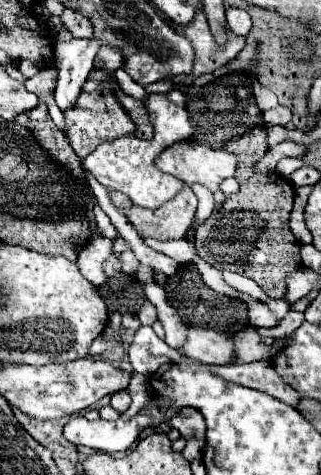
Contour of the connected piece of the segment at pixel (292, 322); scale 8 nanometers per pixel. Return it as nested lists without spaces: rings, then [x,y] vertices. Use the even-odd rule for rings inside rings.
[[[288,312],[284,318],[282,318],[282,322],[278,324],[278,328],[272,328],[269,331],[269,328],[257,328],[258,334],[261,338],[286,338],[286,336],[290,336],[300,324],[304,322],[304,314],[300,312]]]

